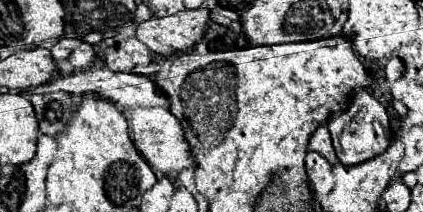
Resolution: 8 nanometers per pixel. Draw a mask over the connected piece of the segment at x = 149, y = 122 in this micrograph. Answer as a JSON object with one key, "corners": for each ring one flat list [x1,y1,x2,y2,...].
{"corners":[[150,107,150,109,142,109,138,111,132,119,130,119,130,137,138,149,138,153,148,161,148,165,160,173,160,175,168,175,168,177,176,177,176,173,180,173,186,167,192,167,192,159,188,153,188,143,184,141,184,131,182,125,178,123,178,119,166,111,164,107]]}

